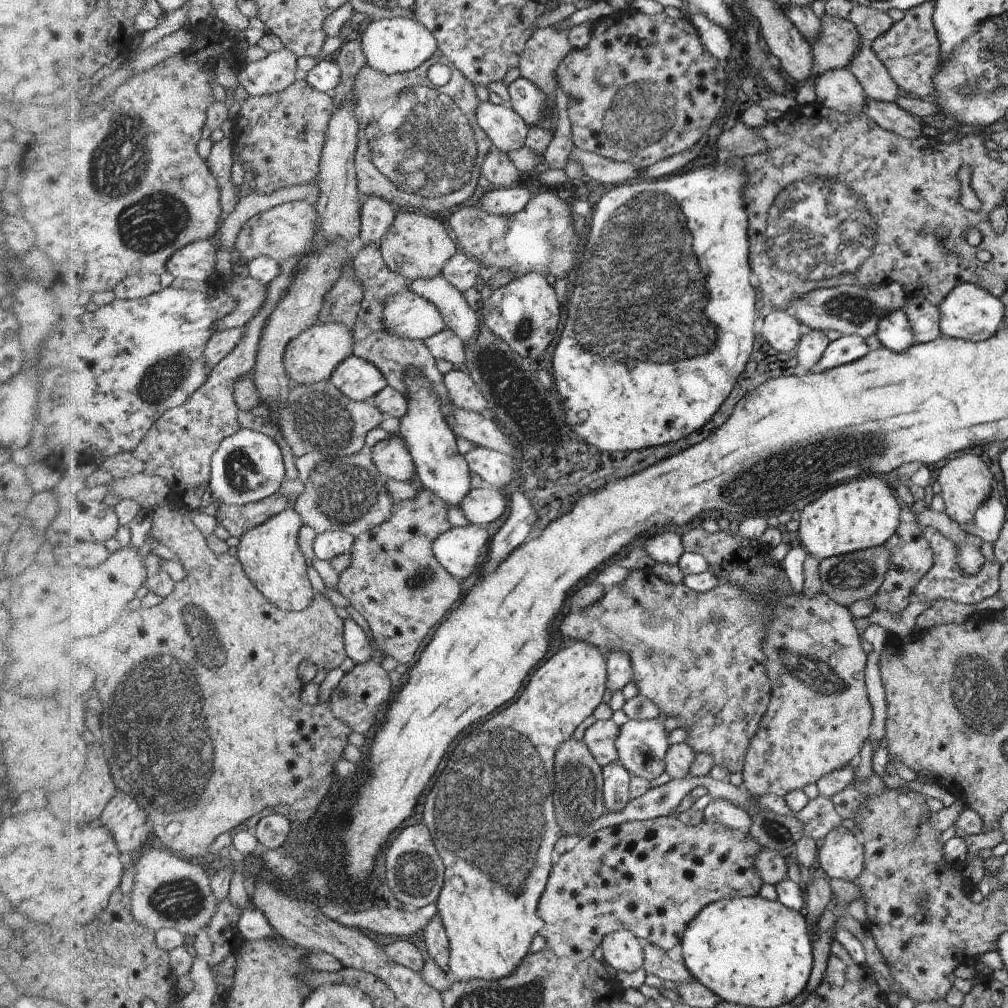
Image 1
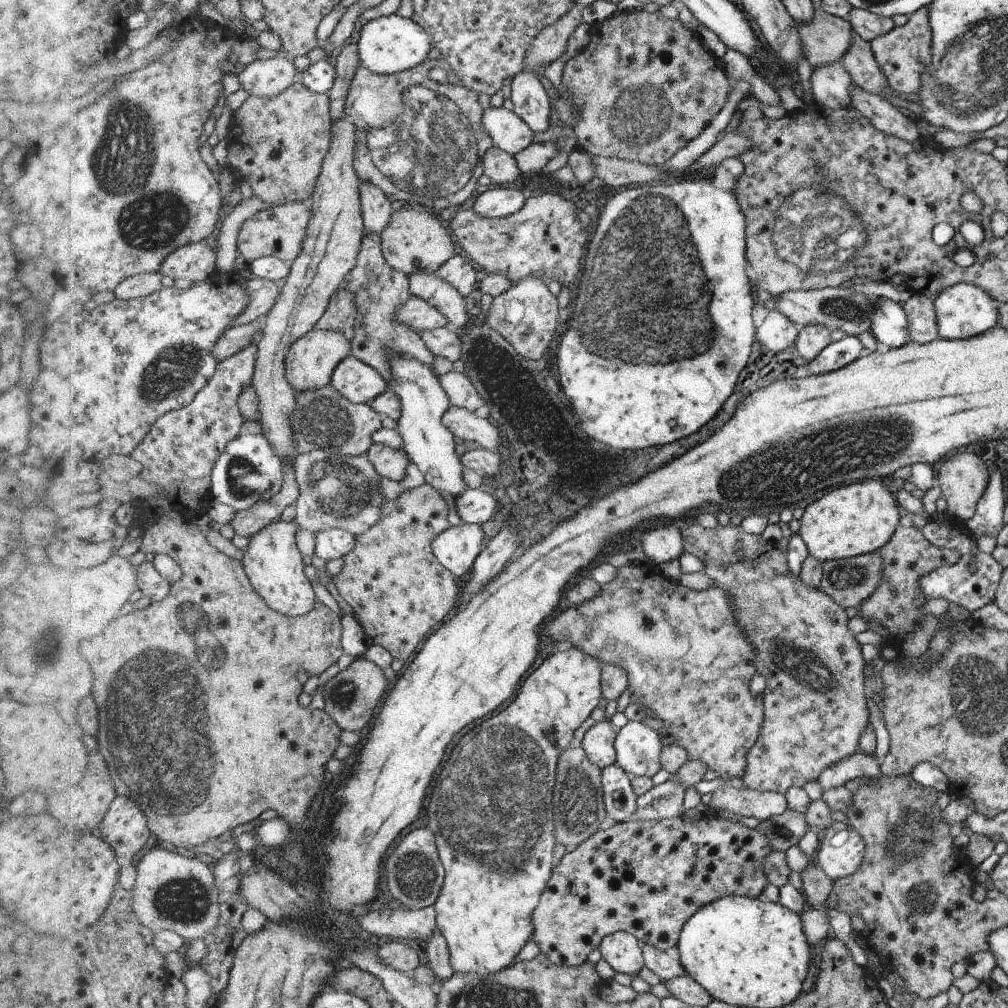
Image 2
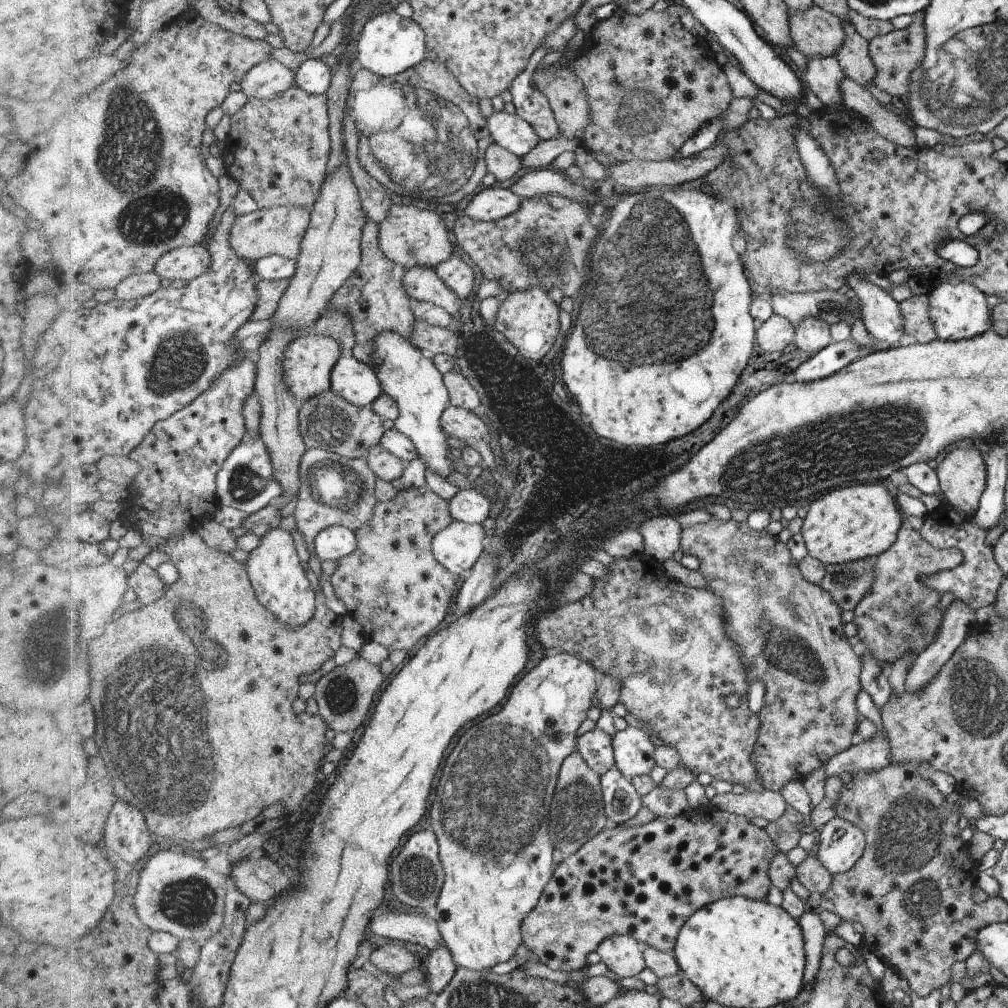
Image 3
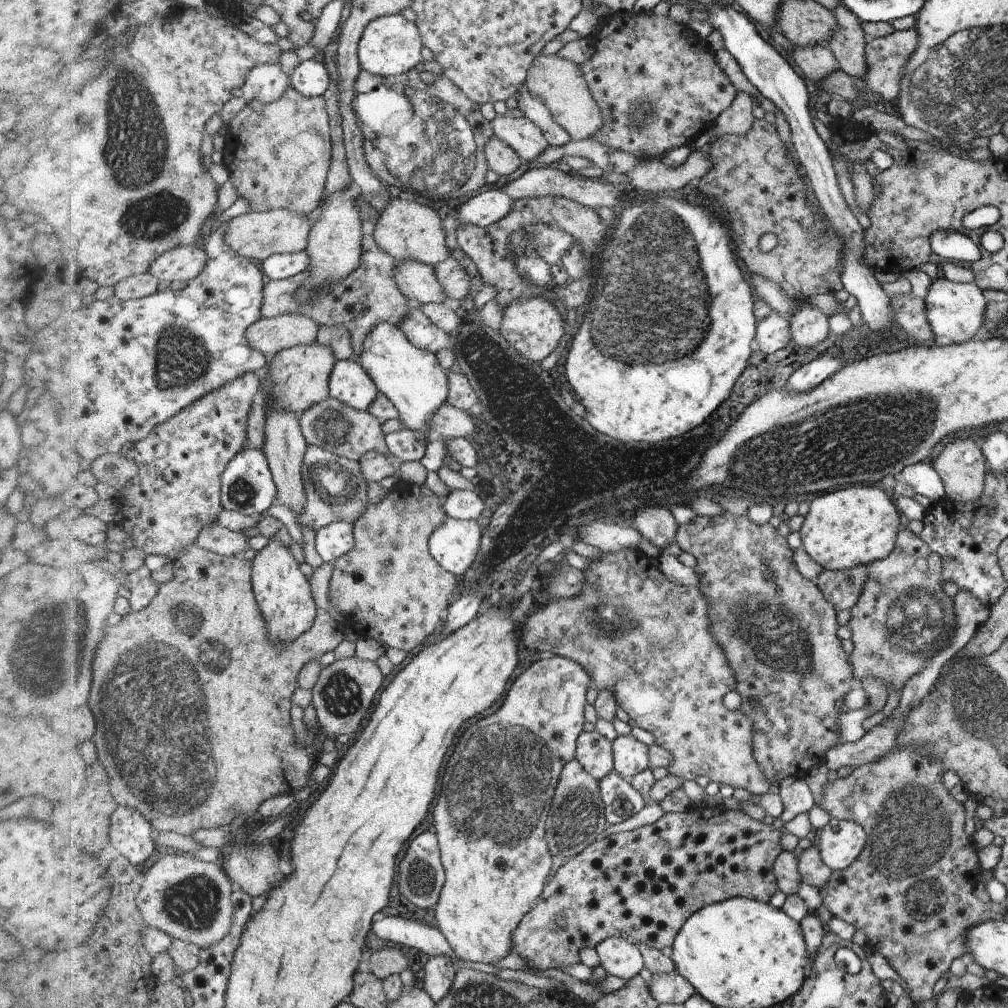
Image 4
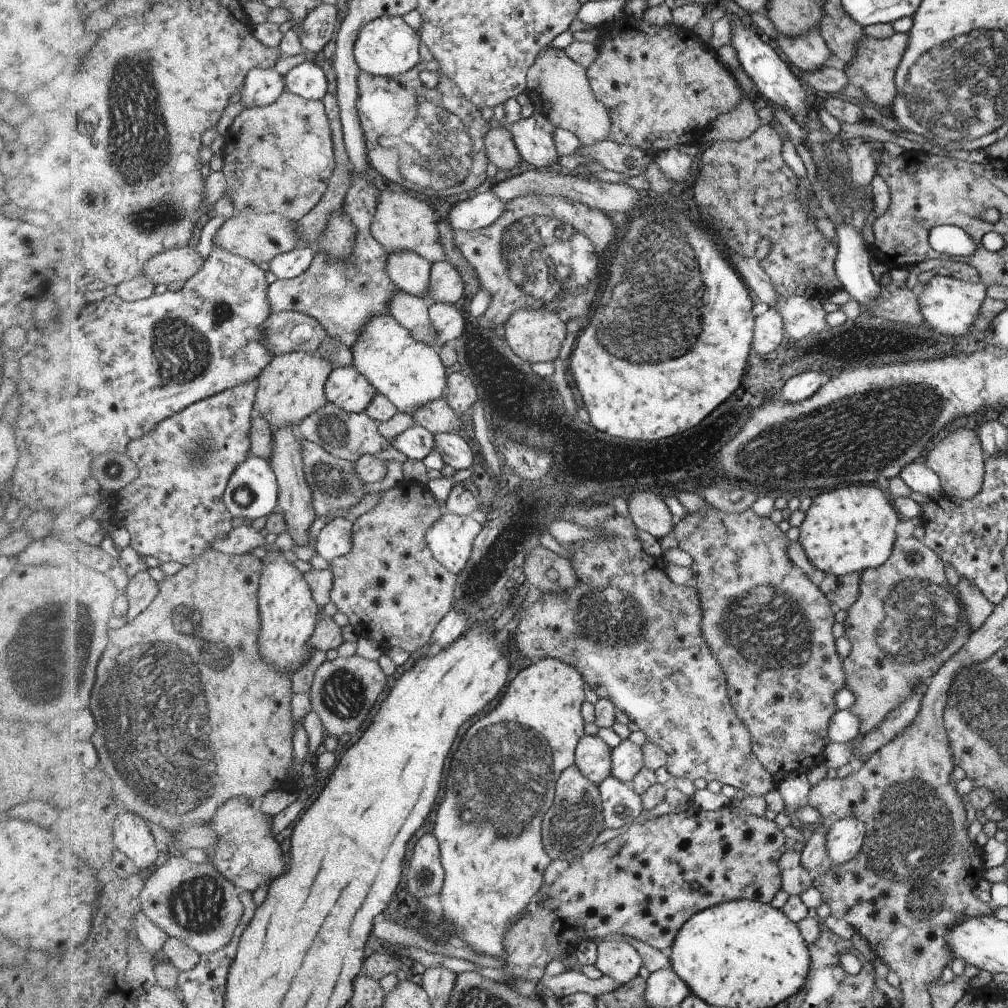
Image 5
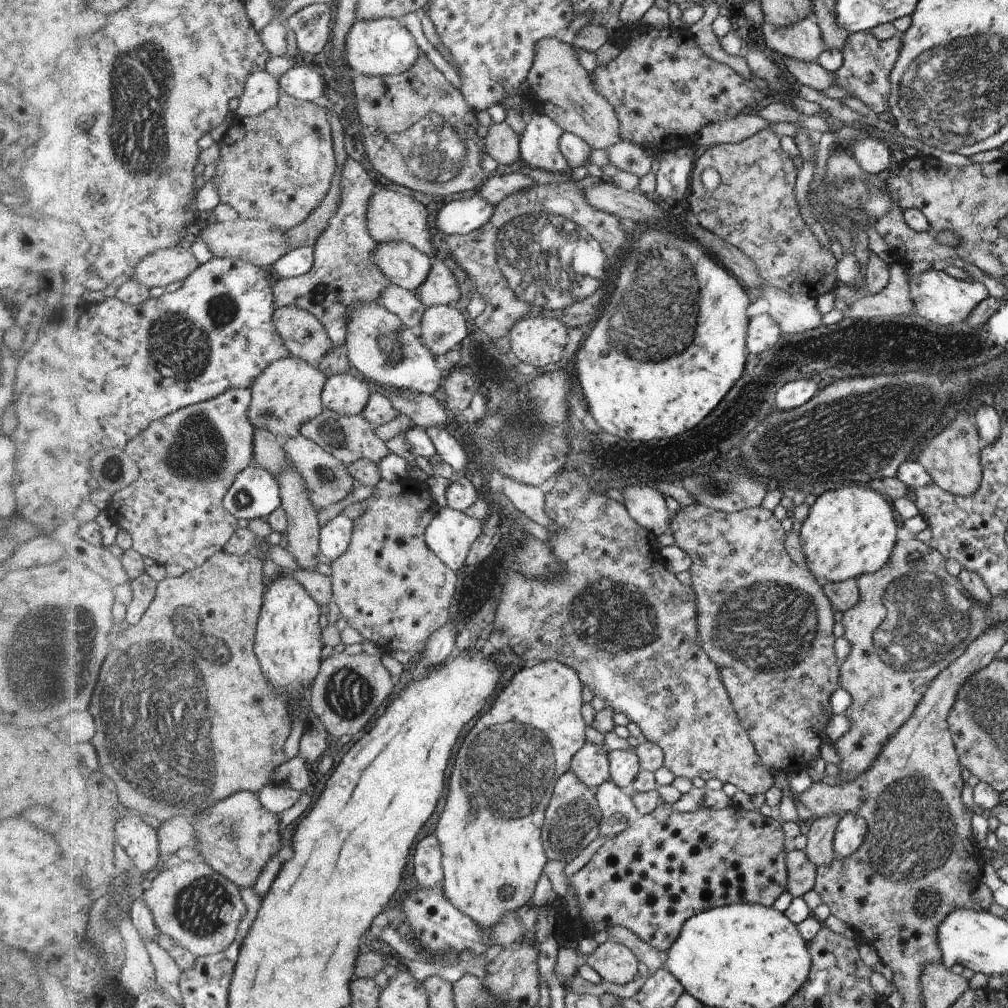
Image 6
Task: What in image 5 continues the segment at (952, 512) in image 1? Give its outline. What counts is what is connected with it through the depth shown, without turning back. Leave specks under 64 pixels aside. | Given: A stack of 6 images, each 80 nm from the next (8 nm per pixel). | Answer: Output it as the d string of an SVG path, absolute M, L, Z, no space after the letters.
M958 428L958 430L950 432L948 436L940 440L932 450L924 452L922 460L928 468L931 468L938 475L942 492L951 496L952 499L966 500L976 496L984 486L985 458L984 448L976 432L970 430L970 428Z

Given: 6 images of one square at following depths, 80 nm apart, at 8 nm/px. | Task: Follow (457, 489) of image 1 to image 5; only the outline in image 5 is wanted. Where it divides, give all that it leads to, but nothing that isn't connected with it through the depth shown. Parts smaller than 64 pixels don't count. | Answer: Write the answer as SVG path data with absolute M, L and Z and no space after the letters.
M391 313L372 315L369 318L369 321L364 323L361 334L357 336L357 342L353 344L351 351L353 354L353 367L368 379L368 382L374 386L378 393L385 394L394 403L394 406L396 406L399 412L405 412L413 416L413 412L417 408L425 406L426 403L430 403L433 400L444 398L444 394L446 394L448 373L450 370L446 369L442 361L440 361L440 357L438 356L439 350L429 344L416 340L414 336L411 335L411 332L406 327L403 327L402 324L400 324L398 320L391 315Z

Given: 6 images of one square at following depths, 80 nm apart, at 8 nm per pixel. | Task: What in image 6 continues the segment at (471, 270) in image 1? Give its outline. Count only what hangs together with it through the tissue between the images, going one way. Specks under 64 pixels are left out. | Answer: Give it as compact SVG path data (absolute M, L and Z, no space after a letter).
M431 258L431 267L426 277L414 290L423 306L455 304L460 298L458 282L444 265L443 259Z

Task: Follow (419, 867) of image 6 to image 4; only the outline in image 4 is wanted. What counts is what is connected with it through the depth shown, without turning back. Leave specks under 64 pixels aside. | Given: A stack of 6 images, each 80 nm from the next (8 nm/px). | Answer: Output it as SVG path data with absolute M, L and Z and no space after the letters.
M424 832L420 836L416 836L410 846L408 852L400 864L400 872L398 872L398 880L400 885L400 893L405 902L412 902L418 908L433 908L439 901L442 887L445 883L445 870L441 863L439 846L436 834L432 832Z

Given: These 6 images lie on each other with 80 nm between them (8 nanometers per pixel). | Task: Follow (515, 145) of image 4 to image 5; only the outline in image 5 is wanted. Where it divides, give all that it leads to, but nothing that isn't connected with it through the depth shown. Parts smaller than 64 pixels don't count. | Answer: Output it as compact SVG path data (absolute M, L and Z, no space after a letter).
M534 112L529 118L522 118L509 127L504 126L502 121L498 122L495 118L492 118L487 122L490 128L504 127L511 132L513 141L515 142L516 148L518 149L521 158L526 160L528 164L532 164L532 166L536 166L537 169L540 169L550 168L550 166L558 162L557 160L560 156L558 154L557 148L555 147L555 142L553 139L553 133L555 132L556 126L542 113Z

